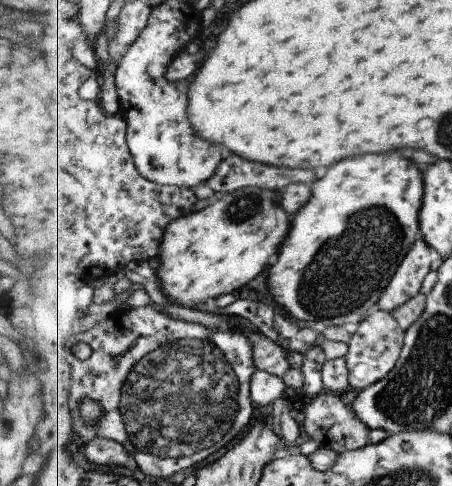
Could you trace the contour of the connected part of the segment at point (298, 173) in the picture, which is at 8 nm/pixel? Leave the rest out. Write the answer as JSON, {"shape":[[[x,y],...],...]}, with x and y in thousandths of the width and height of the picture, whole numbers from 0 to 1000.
{"shape":[[[507,321],[489,333],[480,354],[460,370],[460,383],[473,395],[513,397],[546,383],[577,383],[602,393],[626,391],[639,379],[675,374],[692,379],[701,370],[697,350],[644,350],[644,346],[604,346],[573,333],[551,333],[529,321]]]}

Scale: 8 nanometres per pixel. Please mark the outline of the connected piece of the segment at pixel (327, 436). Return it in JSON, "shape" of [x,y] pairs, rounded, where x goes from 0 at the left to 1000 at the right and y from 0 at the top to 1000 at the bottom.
{"shape":[[[726,802],[692,819],[670,842],[675,850],[668,883],[673,899],[699,905],[706,920],[737,922],[750,932],[808,922],[821,909],[819,877],[785,852],[779,837],[763,835],[752,821],[748,809],[732,809]]]}

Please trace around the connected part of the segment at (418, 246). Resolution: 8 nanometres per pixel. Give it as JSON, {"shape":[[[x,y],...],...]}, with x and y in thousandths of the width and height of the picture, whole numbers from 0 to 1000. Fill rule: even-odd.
{"shape":[[[925,490],[898,531],[883,545],[872,574],[852,597],[834,634],[869,642],[900,617],[916,615],[931,601],[936,576],[954,560],[965,516],[938,490]]]}

